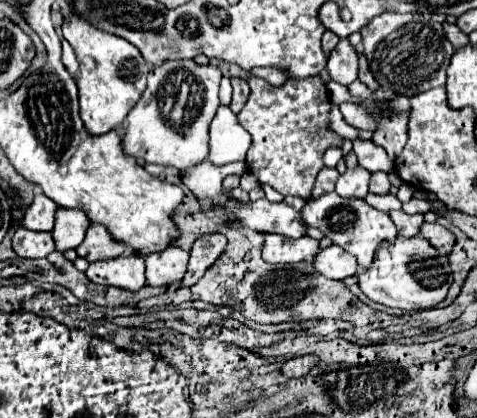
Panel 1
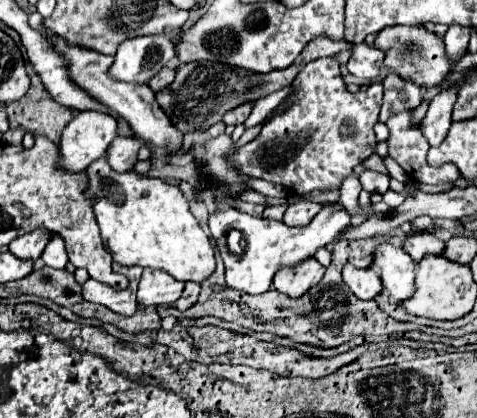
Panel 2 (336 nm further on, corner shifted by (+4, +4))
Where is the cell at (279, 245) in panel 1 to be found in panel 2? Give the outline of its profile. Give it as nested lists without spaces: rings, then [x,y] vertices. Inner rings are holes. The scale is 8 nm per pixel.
[[[306,260],[306,264],[298,264],[298,268],[282,268],[278,276],[274,276],[272,288],[290,296],[300,298],[312,286],[316,286],[324,276],[324,266],[316,260]]]

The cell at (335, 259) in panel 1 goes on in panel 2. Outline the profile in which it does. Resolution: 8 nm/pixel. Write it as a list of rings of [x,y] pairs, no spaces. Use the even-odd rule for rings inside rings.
[[[346,264],[342,276],[344,276],[344,284],[360,300],[374,300],[382,292],[382,280],[372,268],[360,270],[352,264]]]

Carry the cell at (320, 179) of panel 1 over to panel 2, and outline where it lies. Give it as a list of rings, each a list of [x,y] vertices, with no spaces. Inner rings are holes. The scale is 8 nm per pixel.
[[[300,200],[296,204],[290,204],[284,212],[284,224],[286,226],[308,226],[312,218],[322,210],[322,204],[312,200]]]

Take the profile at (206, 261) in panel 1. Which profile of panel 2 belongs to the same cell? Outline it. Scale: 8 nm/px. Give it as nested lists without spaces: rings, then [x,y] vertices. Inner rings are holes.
[[[186,284],[184,292],[182,292],[182,298],[176,302],[176,308],[178,310],[188,310],[190,306],[194,306],[198,302],[198,294],[200,294],[200,286],[198,284]]]

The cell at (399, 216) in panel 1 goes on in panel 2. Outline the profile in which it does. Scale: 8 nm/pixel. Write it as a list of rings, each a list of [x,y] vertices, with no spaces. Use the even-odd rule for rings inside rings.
[[[426,232],[426,234],[414,234],[410,236],[410,240],[406,240],[404,244],[404,250],[412,256],[414,262],[420,262],[424,256],[428,254],[434,254],[434,256],[440,256],[444,254],[444,240],[440,240],[434,232]]]

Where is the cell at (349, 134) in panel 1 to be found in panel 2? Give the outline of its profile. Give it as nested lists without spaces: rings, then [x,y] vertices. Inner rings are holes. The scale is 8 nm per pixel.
[[[376,153],[372,154],[372,156],[366,159],[362,164],[367,169],[371,169],[376,172],[382,172],[382,174],[390,176],[390,174],[388,174],[388,170],[386,170],[386,166],[384,166],[384,160],[382,160],[382,158]]]

